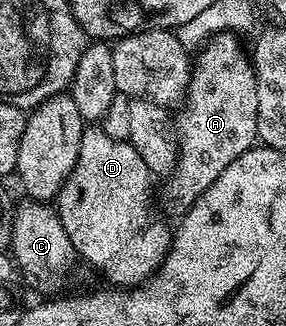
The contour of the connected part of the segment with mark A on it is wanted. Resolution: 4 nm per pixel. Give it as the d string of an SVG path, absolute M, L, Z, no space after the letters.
M218 32L206 42L206 47L193 59L190 71L190 84L186 90L184 105L176 114L176 133L178 135L178 162L174 171L165 179L166 187L162 190L162 206L170 214L181 216L189 210L191 204L202 195L246 150L258 142L256 128L256 76L251 55L238 43L237 33Z

